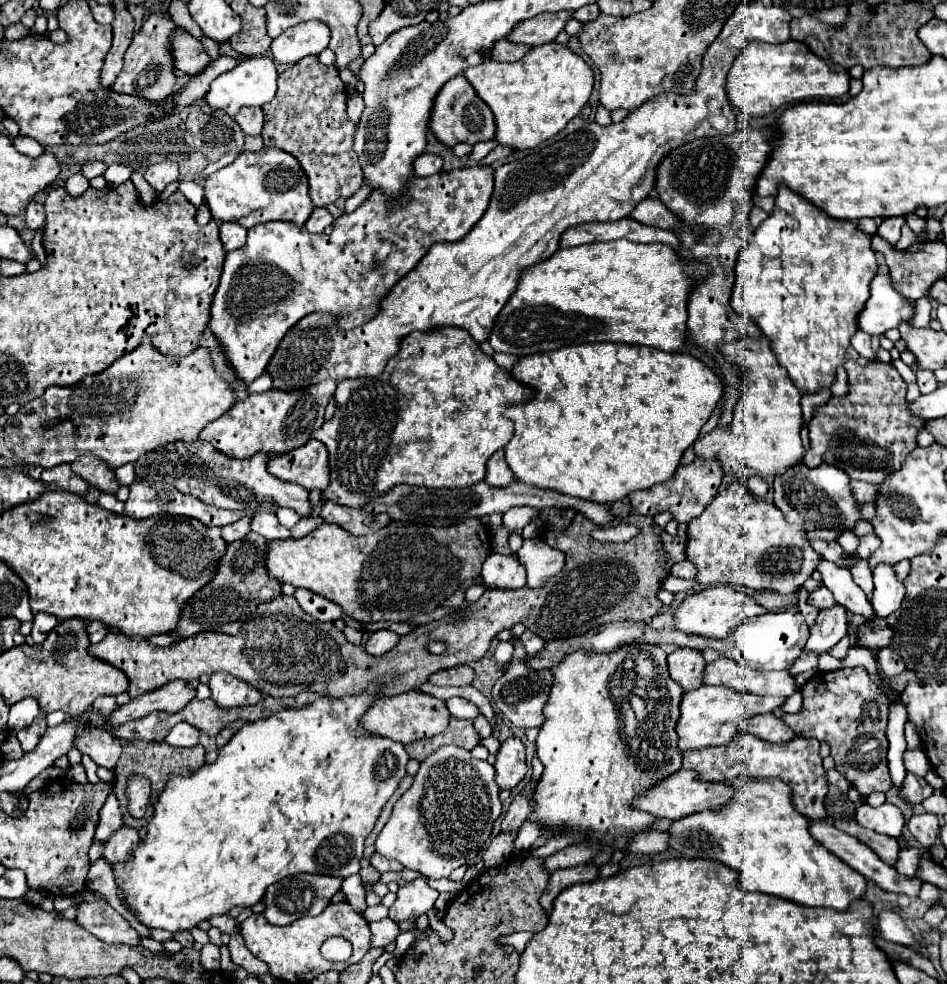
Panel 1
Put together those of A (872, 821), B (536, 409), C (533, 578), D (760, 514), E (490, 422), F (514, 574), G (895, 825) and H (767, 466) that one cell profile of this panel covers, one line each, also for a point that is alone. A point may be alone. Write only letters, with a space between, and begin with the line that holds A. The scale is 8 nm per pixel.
A G
B
C
D
E
F
H

